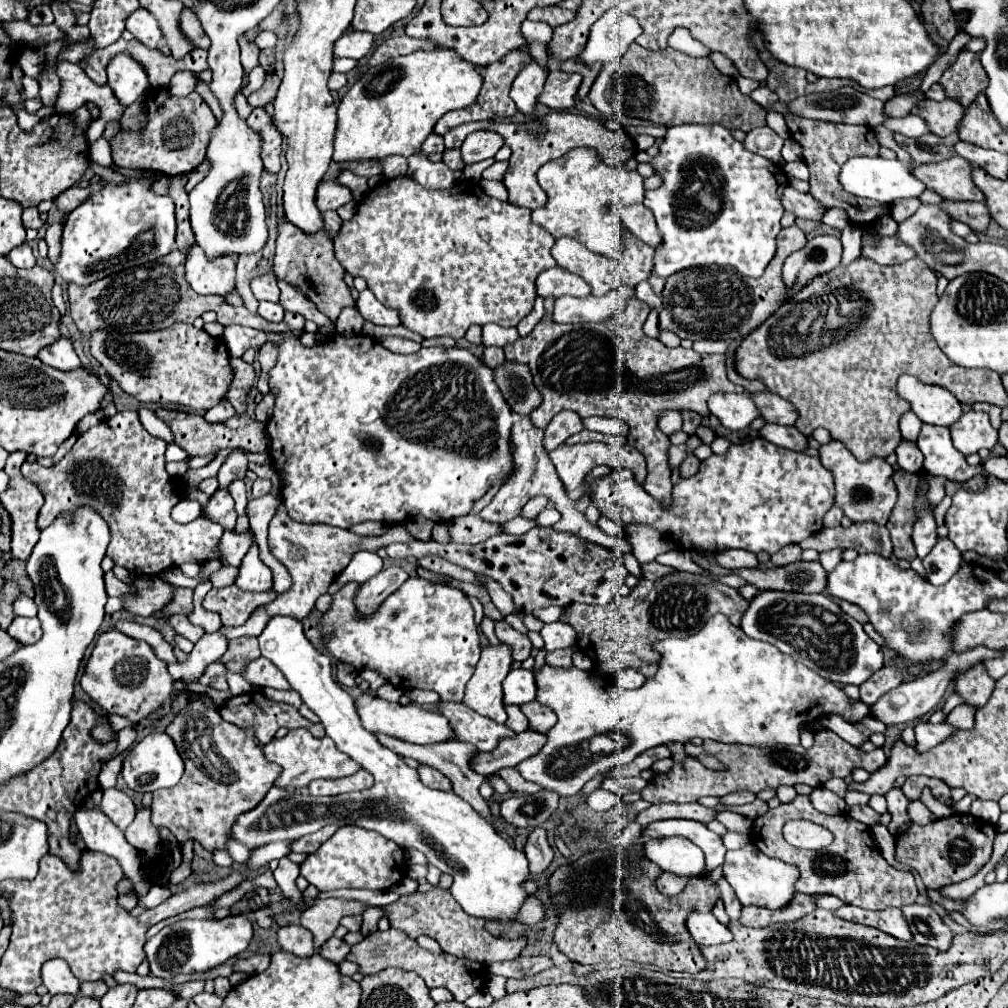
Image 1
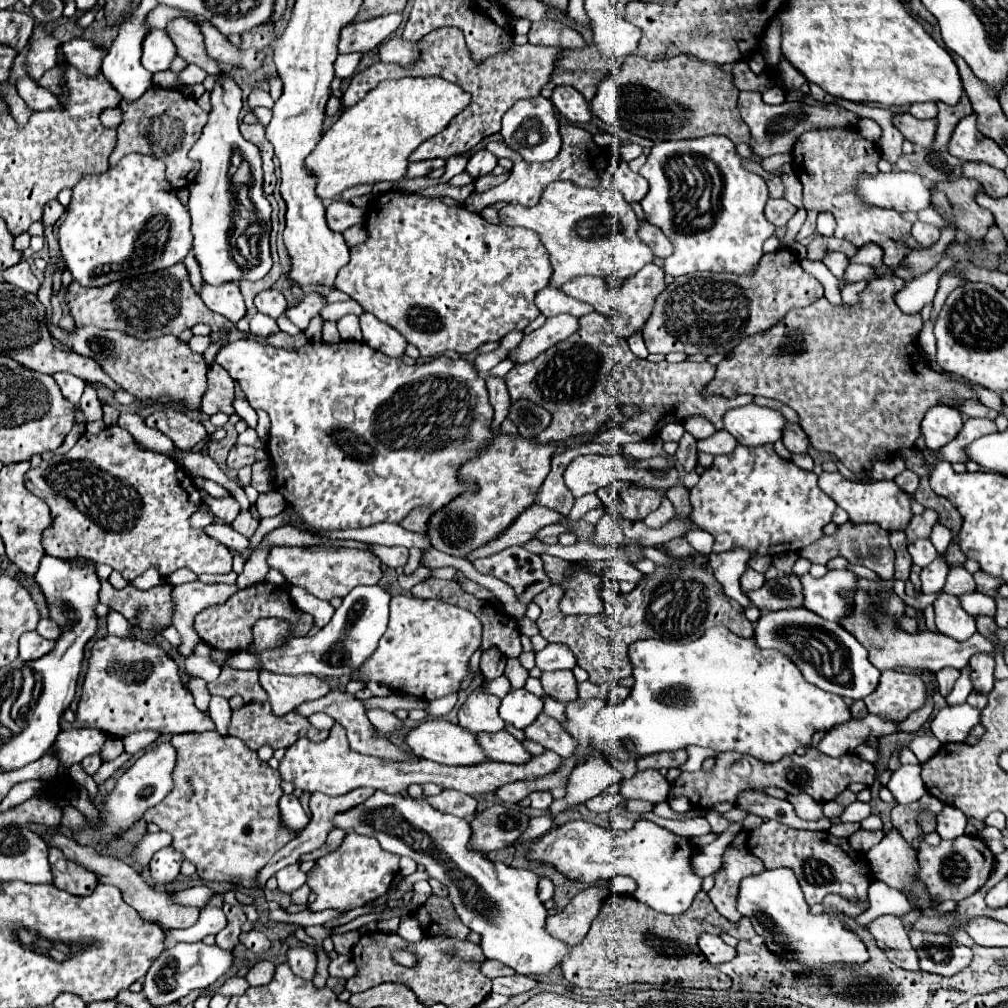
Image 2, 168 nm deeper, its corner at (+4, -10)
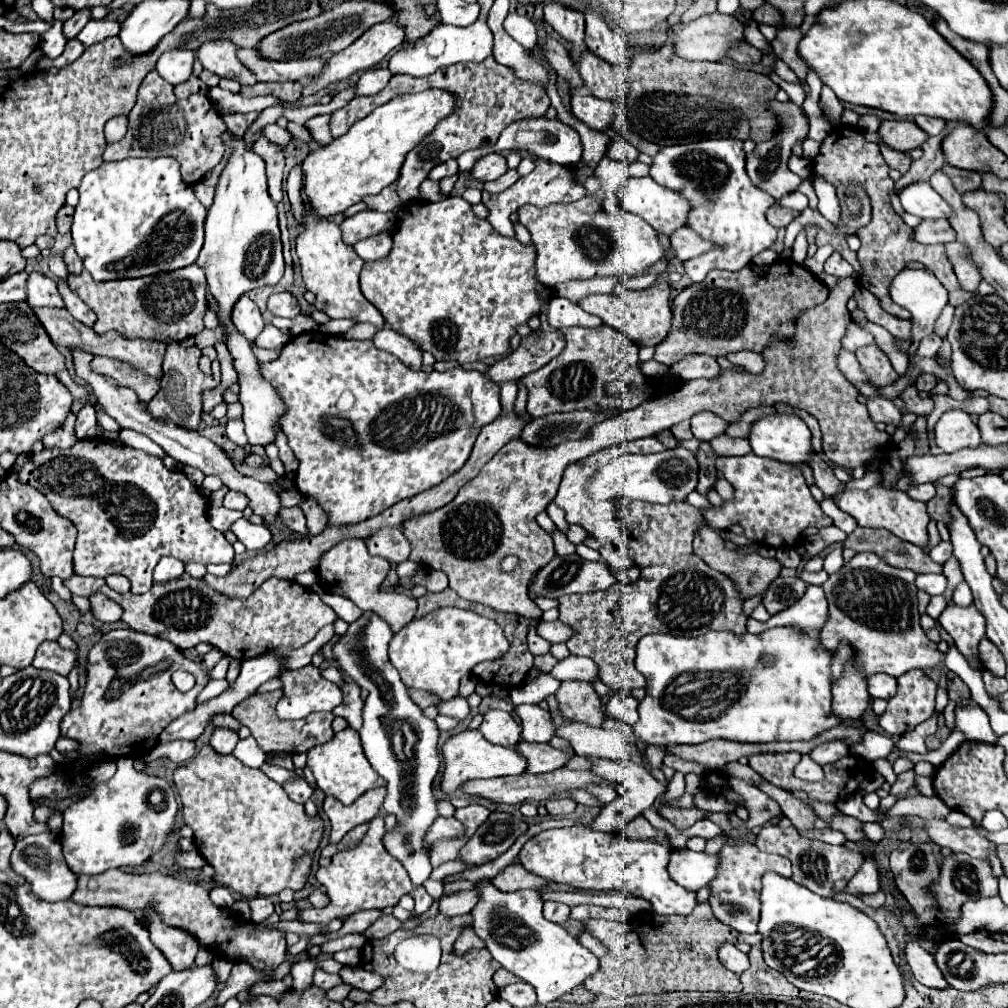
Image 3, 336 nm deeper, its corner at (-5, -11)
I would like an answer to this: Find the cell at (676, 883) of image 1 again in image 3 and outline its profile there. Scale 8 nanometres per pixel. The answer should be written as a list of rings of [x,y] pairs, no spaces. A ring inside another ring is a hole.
[[[576,824],[570,828],[544,830],[528,840],[520,850],[522,866],[546,880],[562,882],[580,890],[622,890],[640,896],[652,904],[658,914],[690,914],[696,904],[696,892],[676,884],[668,874],[672,848],[656,840],[630,840],[608,832]]]

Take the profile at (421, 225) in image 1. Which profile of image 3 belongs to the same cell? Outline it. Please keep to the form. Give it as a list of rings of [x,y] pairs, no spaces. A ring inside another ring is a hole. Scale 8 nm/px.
[[[448,196],[442,202],[424,202],[424,200],[420,200],[420,202],[406,204],[404,214],[402,214],[402,218],[398,218],[394,234],[392,234],[392,250],[390,250],[390,254],[386,258],[380,258],[376,262],[366,262],[362,266],[360,290],[362,290],[364,298],[380,310],[380,314],[384,316],[386,324],[390,328],[394,328],[396,332],[400,332],[400,334],[408,336],[410,340],[414,340],[420,350],[430,352],[436,360],[458,360],[460,364],[484,360],[484,358],[490,358],[490,356],[508,354],[508,350],[510,350],[508,340],[516,334],[516,328],[520,324],[526,324],[532,316],[540,316],[540,312],[544,308],[544,296],[548,294],[548,288],[536,278],[536,246],[534,244],[522,244],[516,238],[508,238],[508,236],[498,234],[490,226],[488,220],[478,218],[472,212],[472,206],[464,198],[454,198],[454,196]]]

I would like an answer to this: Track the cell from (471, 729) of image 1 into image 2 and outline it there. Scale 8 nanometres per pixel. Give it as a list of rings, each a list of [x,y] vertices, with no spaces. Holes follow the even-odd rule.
[[[499,731],[499,733],[479,733],[477,735],[479,745],[483,751],[503,763],[527,763],[531,759],[531,753],[523,747],[521,741],[517,741],[511,733]]]

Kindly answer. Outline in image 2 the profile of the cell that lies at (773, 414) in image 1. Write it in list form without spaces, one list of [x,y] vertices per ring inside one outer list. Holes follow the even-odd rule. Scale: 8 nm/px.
[[[787,423],[785,431],[783,431],[783,443],[785,443],[785,447],[787,447],[791,453],[807,455],[809,441],[807,441],[805,431],[803,431],[799,425],[795,425],[795,423]]]

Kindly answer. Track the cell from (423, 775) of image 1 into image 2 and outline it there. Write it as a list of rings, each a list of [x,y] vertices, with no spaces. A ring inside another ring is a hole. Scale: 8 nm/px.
[[[445,789],[437,797],[427,797],[427,801],[437,811],[457,815],[457,817],[469,817],[469,815],[473,815],[477,811],[477,801],[471,795],[451,791],[451,789]]]

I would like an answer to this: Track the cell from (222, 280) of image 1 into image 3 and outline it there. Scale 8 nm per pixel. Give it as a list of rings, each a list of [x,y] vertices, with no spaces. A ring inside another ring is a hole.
[[[248,294],[240,296],[238,302],[232,308],[232,324],[238,328],[238,332],[242,336],[246,336],[248,340],[256,340],[256,336],[262,332],[264,328],[264,320],[260,316],[258,306],[248,298]]]

